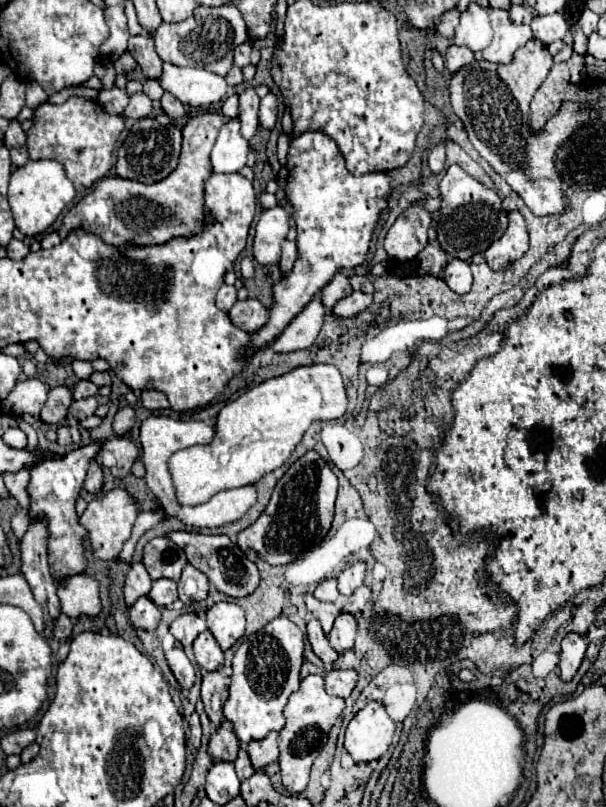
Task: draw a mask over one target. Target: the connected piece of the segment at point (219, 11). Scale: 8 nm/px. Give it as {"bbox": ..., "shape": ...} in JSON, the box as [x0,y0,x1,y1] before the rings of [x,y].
{"bbox":[156,6,252,76],"shape":[[[198,6],[190,18],[178,24],[162,22],[156,36],[156,52],[164,62],[176,66],[194,66],[226,76],[234,64],[234,48],[252,42],[248,26],[236,6]]]}

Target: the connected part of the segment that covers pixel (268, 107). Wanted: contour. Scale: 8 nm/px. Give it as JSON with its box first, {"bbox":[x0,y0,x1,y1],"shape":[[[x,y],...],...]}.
{"bbox":[260,92,278,128],"shape":[[[268,92],[260,100],[260,126],[274,128],[276,122],[276,110],[278,110],[278,96],[274,92]]]}

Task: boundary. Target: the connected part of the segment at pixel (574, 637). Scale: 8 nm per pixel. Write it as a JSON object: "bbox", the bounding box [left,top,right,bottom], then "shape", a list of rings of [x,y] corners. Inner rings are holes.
{"bbox":[560,632,586,680],"shape":[[[570,632],[566,634],[566,638],[562,640],[562,650],[560,650],[560,676],[562,680],[572,680],[574,674],[578,672],[580,664],[582,664],[582,658],[586,654],[586,640],[576,634],[576,632]]]}

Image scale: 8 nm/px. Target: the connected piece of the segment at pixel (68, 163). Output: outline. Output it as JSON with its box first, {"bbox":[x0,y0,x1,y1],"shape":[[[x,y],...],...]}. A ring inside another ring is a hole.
{"bbox":[26,96,122,190],"shape":[[[72,96],[64,104],[42,104],[34,110],[34,126],[26,132],[26,146],[32,160],[48,158],[60,162],[76,190],[86,190],[108,174],[112,152],[122,130],[122,116],[108,114],[96,100]]]}

